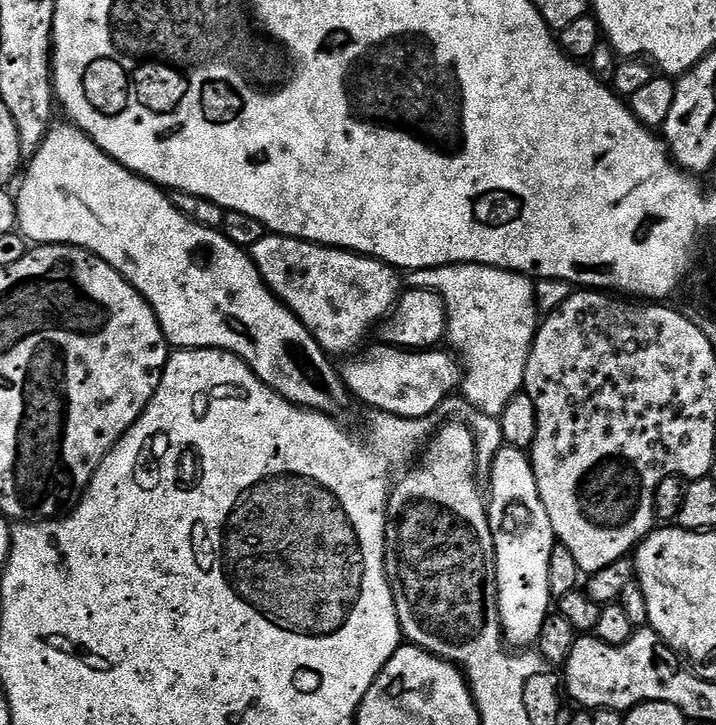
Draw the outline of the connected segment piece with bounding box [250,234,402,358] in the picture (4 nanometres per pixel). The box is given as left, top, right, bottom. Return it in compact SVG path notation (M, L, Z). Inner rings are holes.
M265 234L260 241L254 242L250 255L269 290L300 319L321 350L332 358L344 358L355 353L365 343L363 340L367 338L368 331L372 327L373 331L396 307L402 291L402 280L396 277L399 276L397 269L391 264L383 264L380 260L350 252L347 248L312 244L309 240L297 240L294 236Z

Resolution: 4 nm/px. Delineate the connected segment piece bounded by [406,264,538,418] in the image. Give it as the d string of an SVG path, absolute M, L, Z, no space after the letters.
M447 264L446 266L436 268L415 269L411 271L406 278L408 288L430 289L437 292L444 300L444 305L448 311L448 331L446 333L447 343L450 345L451 351L455 353L460 362L462 369L462 393L468 399L468 404L472 408L477 408L484 416L492 416L498 418L502 414L502 410L506 408L510 398L514 394L518 394L524 387L524 375L526 374L526 362L530 358L530 350L532 343L536 337L536 329L538 327L538 316L536 320L536 292L532 289L533 281L529 277L518 272L507 272L505 268L491 268L485 264Z

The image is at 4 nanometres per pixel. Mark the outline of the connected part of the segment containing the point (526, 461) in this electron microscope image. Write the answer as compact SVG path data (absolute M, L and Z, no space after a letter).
M500 446L496 452L496 457L492 460L492 493L487 493L486 507L488 509L488 521L490 522L490 530L494 538L494 546L496 547L496 597L498 598L498 610L500 611L500 629L504 631L504 639L513 649L528 650L539 641L542 634L542 626L546 622L546 618L550 615L551 606L554 604L554 597L550 590L550 554L552 549L556 547L558 541L554 534L554 526L550 526L550 514L546 514L546 506L542 506L542 498L540 491L536 485L536 475L532 469L532 462L529 453L522 448L514 448L511 446Z

